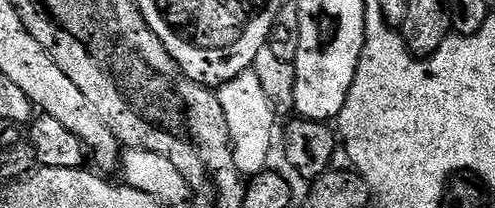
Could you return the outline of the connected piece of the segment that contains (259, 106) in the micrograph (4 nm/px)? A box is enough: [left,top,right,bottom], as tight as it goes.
[216,69,275,177]

